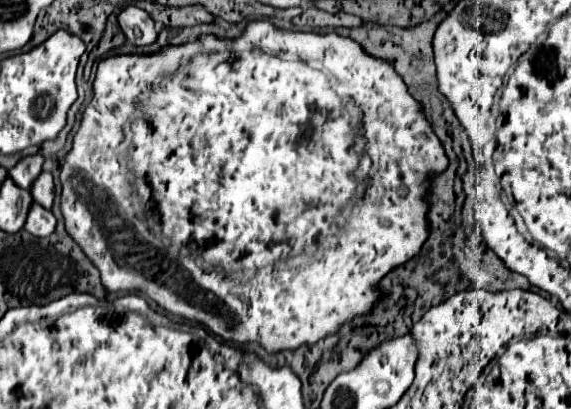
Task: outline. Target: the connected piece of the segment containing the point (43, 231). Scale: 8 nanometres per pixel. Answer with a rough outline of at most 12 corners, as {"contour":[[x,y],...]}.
{"contour":[[33,201],[23,229],[35,237],[55,231],[55,217]]}

